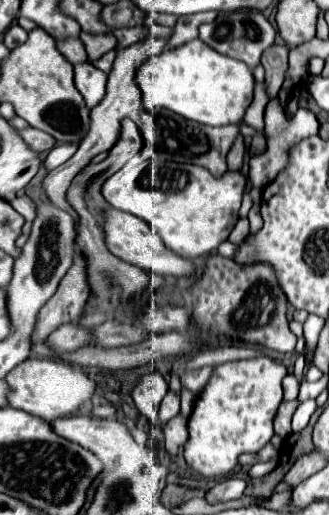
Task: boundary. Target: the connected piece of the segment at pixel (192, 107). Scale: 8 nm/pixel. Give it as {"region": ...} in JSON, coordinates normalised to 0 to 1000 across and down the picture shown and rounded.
{"region":[[[602,74],[450,113],[426,128],[413,159],[432,175],[432,198],[444,214],[505,210],[571,233],[657,249],[729,241],[772,190],[766,136],[729,117],[663,105]]]}

